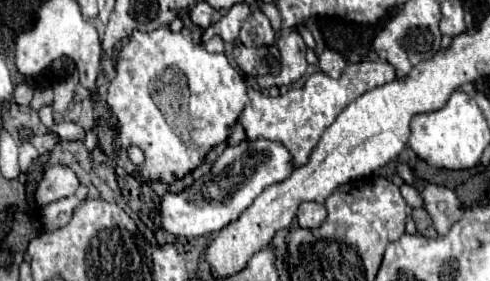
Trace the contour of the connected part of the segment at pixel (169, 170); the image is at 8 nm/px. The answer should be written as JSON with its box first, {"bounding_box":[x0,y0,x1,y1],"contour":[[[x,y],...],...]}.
{"bounding_box":[107,27,247,183],"contour":[[[159,27],[151,33],[135,31],[119,51],[117,77],[111,81],[107,95],[109,111],[117,121],[113,145],[115,149],[137,145],[145,153],[143,165],[133,173],[139,183],[175,183],[195,171],[205,161],[205,155],[213,145],[227,141],[229,131],[237,123],[247,101],[247,87],[241,71],[231,67],[223,53],[207,53],[201,43],[201,31],[181,29],[179,33],[173,33],[169,27]]]}

